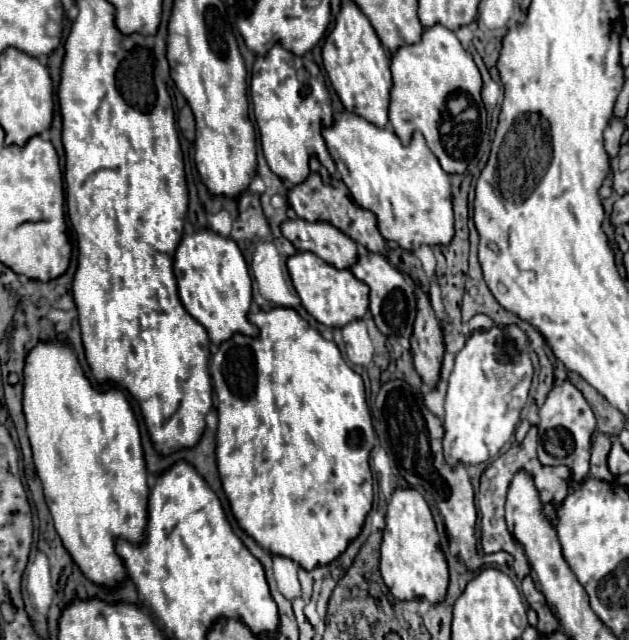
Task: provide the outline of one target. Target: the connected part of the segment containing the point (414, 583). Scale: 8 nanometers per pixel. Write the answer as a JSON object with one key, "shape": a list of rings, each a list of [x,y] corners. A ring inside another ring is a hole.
{"shape":[[[396,489],[388,503],[386,529],[382,541],[380,573],[396,599],[426,599],[430,605],[440,603],[448,589],[448,563],[440,549],[440,537],[424,497],[414,489]]]}

